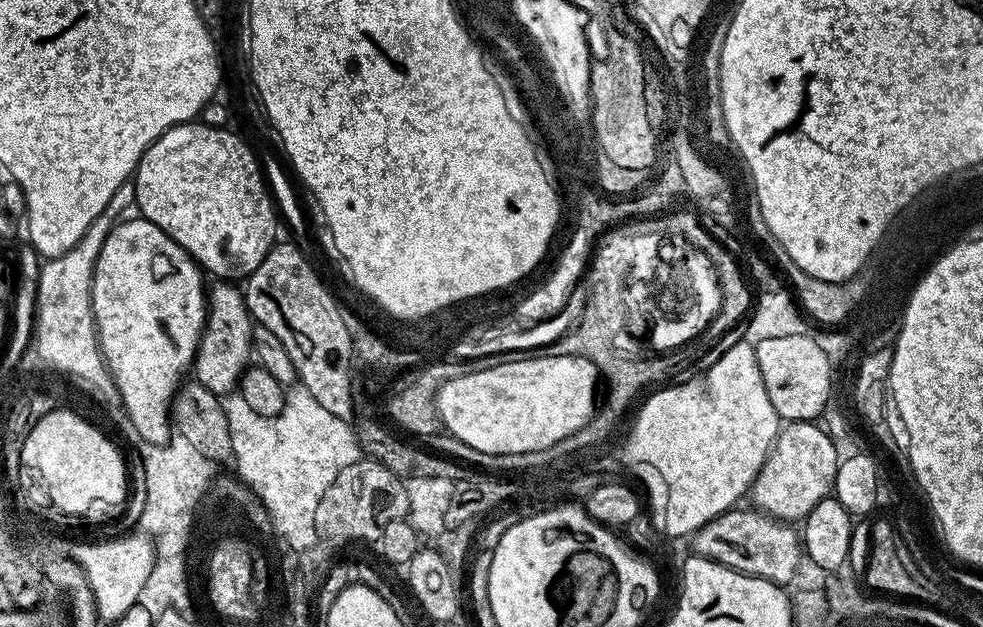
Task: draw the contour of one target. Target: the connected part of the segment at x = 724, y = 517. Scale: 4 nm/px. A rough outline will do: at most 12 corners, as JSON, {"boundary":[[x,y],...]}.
{"boundary":[[757,509],[700,527],[691,551],[781,586],[802,559],[799,533]]}

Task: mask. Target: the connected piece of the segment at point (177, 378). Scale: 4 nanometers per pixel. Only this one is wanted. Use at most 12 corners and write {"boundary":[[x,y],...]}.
{"boundary":[[154,222],[92,279],[135,435],[167,444],[208,320],[205,273]]}

